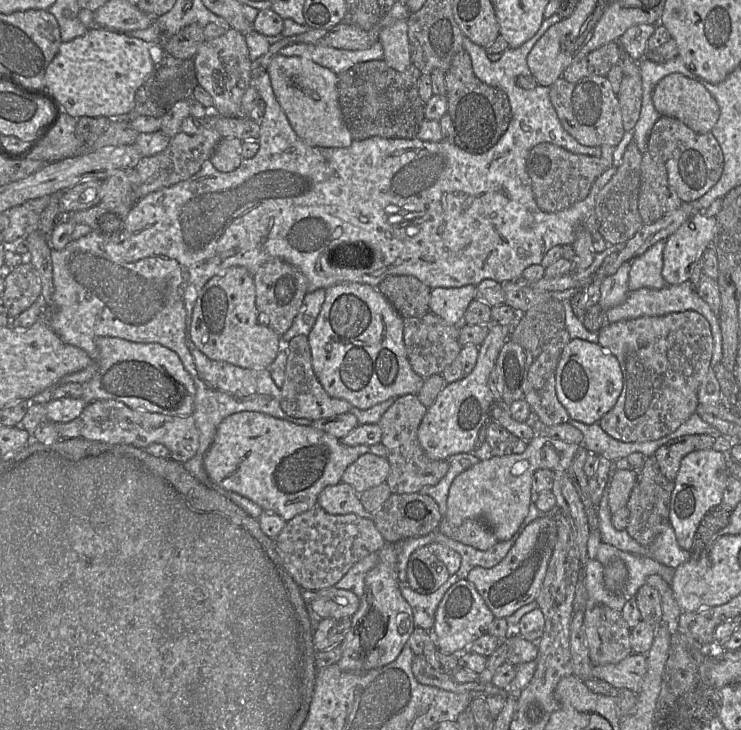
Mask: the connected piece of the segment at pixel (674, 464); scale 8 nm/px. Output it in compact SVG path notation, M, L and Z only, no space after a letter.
M710 434L680 436L659 447L653 455L662 474L669 480L675 480L682 459L689 453L711 449L715 437Z

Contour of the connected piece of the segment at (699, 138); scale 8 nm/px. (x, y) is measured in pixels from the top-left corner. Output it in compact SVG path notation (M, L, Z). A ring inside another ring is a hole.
M661 115L654 123L649 134L648 151L664 163L668 185L676 191L683 203L701 198L723 173L724 156L714 135L711 132L697 133L673 117Z

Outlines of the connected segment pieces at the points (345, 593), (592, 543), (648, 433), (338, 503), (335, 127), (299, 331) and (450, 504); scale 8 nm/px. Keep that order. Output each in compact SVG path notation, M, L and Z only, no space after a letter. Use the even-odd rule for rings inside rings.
M329 587L316 592L311 602L313 611L321 618L351 618L359 609L360 597L350 590Z
M606 492L596 511L598 528L589 533L587 541L588 558L597 559L604 566L615 559L622 560L628 569L628 581L624 591L628 598L636 597L638 590L647 583L647 578L650 575L657 574L671 584L675 568L690 560L691 553L680 547L675 530L671 524L649 546L645 547L637 543L626 530L617 530L614 528L611 522L612 513L608 507Z
M688 310L606 322L598 336L597 343L618 359L623 373L623 389L615 406L598 422L608 435L626 443L658 440L674 432L696 412L698 389L709 371L714 349L711 326L702 314Z
M343 481L325 487L318 496L317 504L332 515L356 514L371 520L373 518L373 514L367 512L363 507L359 494L350 484Z
M276 54L268 68L273 92L297 136L310 146L324 148L346 148L354 139L343 119L338 98L338 75L310 60Z
M318 289L306 294L299 314L291 327L281 336L282 343L288 343L298 335L308 336L325 301L326 290Z
M535 435L521 454L493 456L480 460L460 473L452 482L448 497L445 520L456 527L466 519L481 519L499 541L507 541L518 531L534 500L532 477L538 469L567 471L580 448L576 443L565 442L546 435Z

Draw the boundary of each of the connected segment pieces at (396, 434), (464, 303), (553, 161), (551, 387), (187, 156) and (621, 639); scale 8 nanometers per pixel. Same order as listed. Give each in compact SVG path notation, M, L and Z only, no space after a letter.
M416 394L400 396L382 415L378 425L382 431L381 443L387 447L390 473L385 483L393 494L419 492L424 486L436 485L446 475L449 464L447 460L430 459L418 439L418 428L426 414L427 408Z
M476 286L431 289L430 312L454 326L464 324L464 315L476 297Z
M543 142L530 150L526 167L538 207L544 212L555 213L585 199L608 164L602 157L575 154L552 143Z
M566 329L559 331L543 346L529 368L524 383L524 397L543 427L568 423L571 418L556 393L556 369L571 337Z
M203 121L203 127L198 133L188 135L179 132L170 139L170 143L164 151L153 156L142 157L134 168L133 195L135 202L149 193L191 178L200 170L202 164L210 159L221 139L221 135L210 124Z
M590 605L584 612L585 642L593 665L616 664L633 653L631 628L622 613L605 605Z

